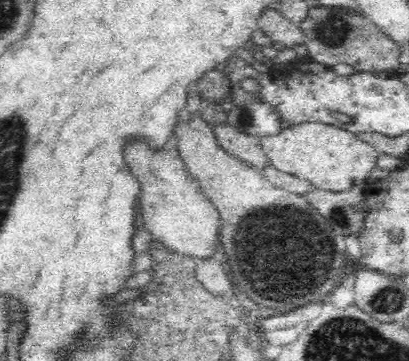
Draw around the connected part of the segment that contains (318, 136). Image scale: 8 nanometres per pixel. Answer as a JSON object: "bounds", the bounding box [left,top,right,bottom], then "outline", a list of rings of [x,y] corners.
{"bounds":[261,123,380,192],"outline":[[[325,123],[292,125],[278,135],[261,138],[262,153],[279,171],[310,181],[320,190],[344,192],[363,185],[375,169],[380,154],[374,145],[360,141],[357,134]]]}

